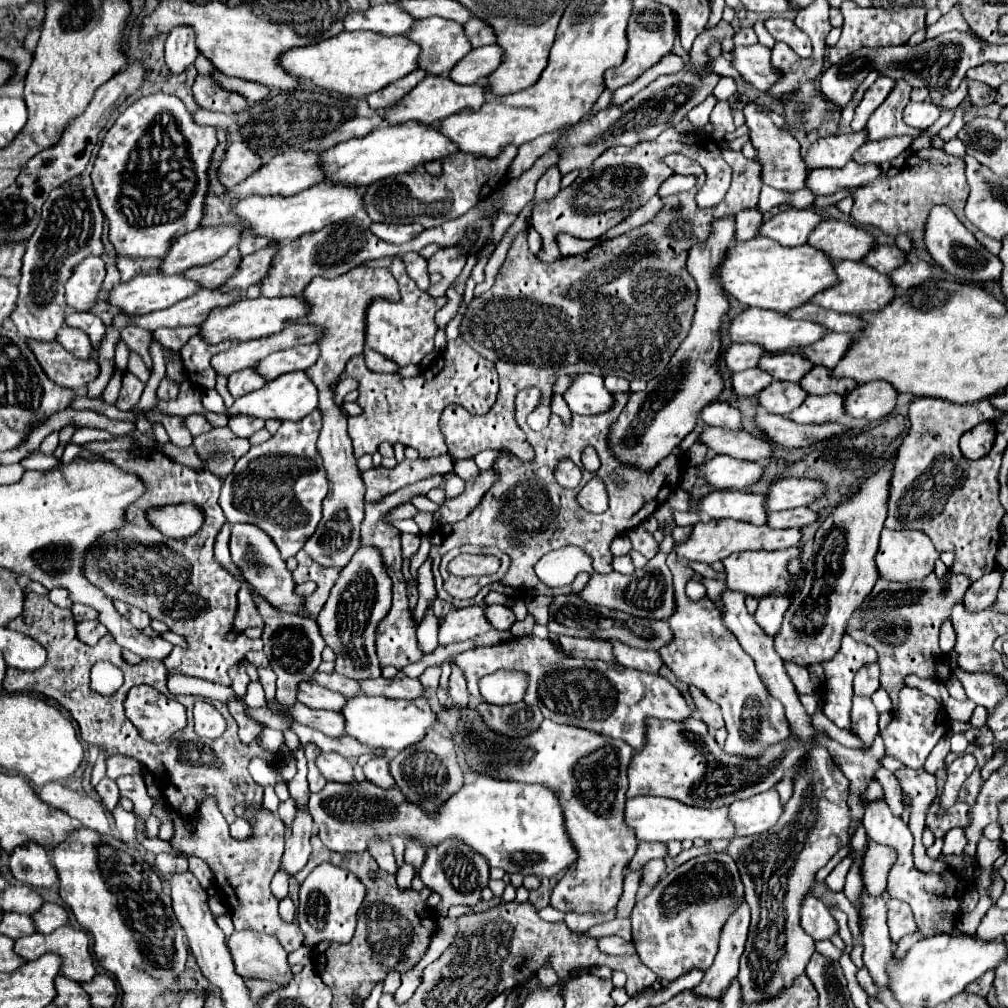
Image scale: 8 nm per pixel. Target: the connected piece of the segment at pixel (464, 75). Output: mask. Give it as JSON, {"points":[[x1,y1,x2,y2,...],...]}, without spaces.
{"points":[[497,43,473,49,463,61,459,61,459,65,455,65,455,69,451,69,449,77,463,85,487,85,491,73,501,65,503,55,503,47]]}

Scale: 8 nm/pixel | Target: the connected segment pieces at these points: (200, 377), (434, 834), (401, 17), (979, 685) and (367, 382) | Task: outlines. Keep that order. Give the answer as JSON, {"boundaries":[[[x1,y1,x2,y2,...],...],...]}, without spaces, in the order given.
{"boundaries":[[[201,335,191,337,183,345,183,349,179,351,183,365,185,365,185,371,187,371,187,379,199,389,205,389,205,391,213,389,215,387,215,375,213,375,213,367,211,367,211,357,215,353,228,350,230,347,231,341,229,340,211,345]],[[487,775,477,777,475,783,465,785,459,793,455,793,441,809,439,815,429,817,419,809,417,805,411,805,405,801,405,797,399,793,399,789,383,791,375,787,373,783,351,783,351,785,339,785,339,783,327,783,323,791,313,793,309,797,309,813,313,821,319,827,319,839,325,843,331,851,365,851,369,837,381,837,385,839,389,833,397,833,403,837,419,839,425,847,437,845,445,841,447,837,459,837,467,845,471,845,477,853,485,855,491,867,501,867,509,873,521,873,521,875,537,875,537,877,555,877,561,871,569,869,577,861,575,845,571,843,567,831,565,831,565,815,563,807,559,805,557,795,547,789,545,785,527,785,519,781,501,781]],[[385,3,367,9,365,13,349,13,345,29,347,31,369,29,383,35,399,35,399,33,409,33,415,21,417,19,411,17,405,9,401,9,397,3]],[[959,667,953,673,961,681,967,697,971,701,975,701,977,705,991,709,993,705,999,705,1007,697,1007,685,995,673,965,671,965,669,959,669]],[[461,337,449,341,447,349,435,359,435,363,431,365,431,379,429,367,413,379,391,373,375,373,367,369,363,355,355,355,347,361,343,373,339,375,339,381,347,377,359,381,357,403,363,409,361,415,349,417,355,457,373,453,381,441,389,441,391,445,397,441,403,445,411,445,419,451,419,457,423,459,449,455,445,437,437,425,441,411,449,403,459,403,471,413,487,413,493,407,499,389,495,365,485,357,479,357,479,353,475,353]]]}

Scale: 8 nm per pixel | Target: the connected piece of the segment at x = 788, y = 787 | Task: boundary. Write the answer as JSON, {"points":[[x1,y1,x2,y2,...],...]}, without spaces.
{"points":[[783,777,779,783,777,783,777,787,775,787,777,791,779,791,779,795,783,797,783,805,789,801,789,797,791,797,791,791,793,791,793,779,791,777]]}

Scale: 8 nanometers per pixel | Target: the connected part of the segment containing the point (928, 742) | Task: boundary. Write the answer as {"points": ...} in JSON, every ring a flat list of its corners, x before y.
{"points":[[905,686,899,693,897,713,887,729,882,730,887,755,899,759,911,769,921,769,927,755,939,741,939,721,943,721,943,707,929,695,923,695,919,689]]}

